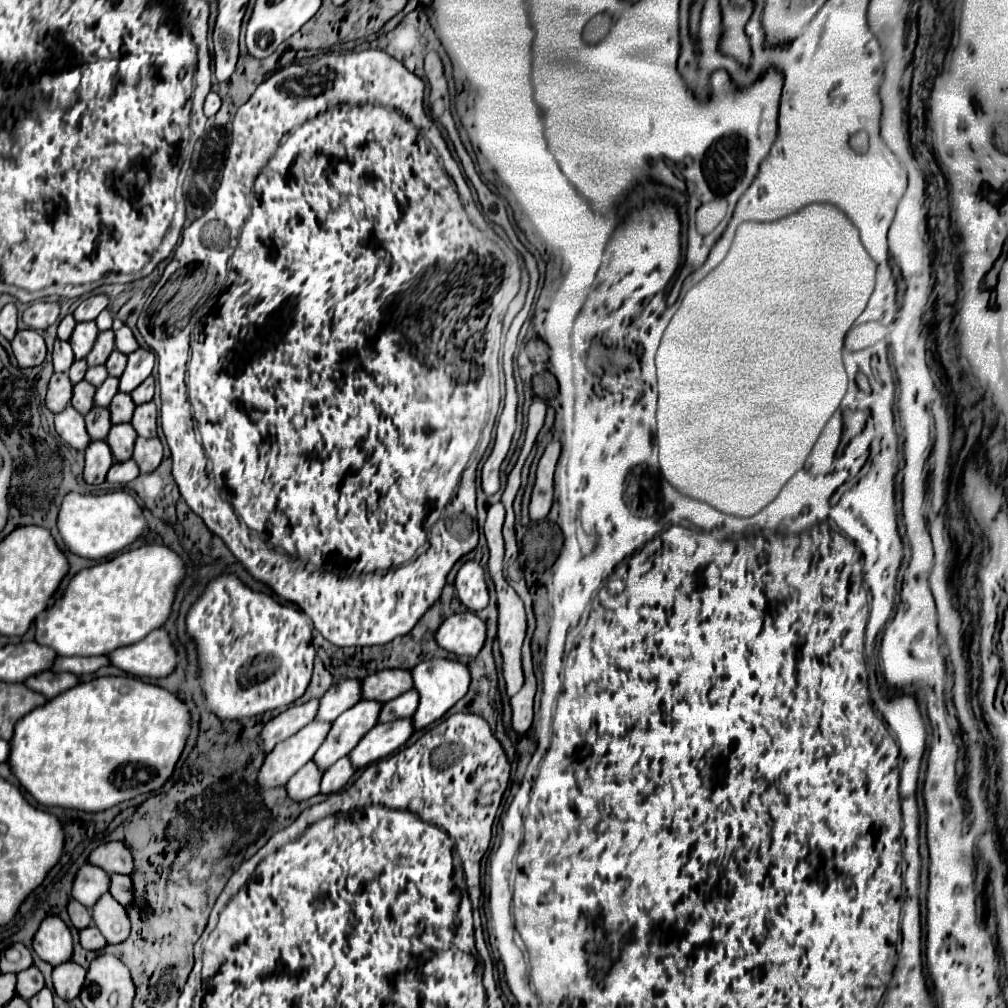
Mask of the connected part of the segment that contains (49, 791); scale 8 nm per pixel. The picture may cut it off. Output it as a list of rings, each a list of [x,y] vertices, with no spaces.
[[[130,676],[96,678],[70,688],[66,694],[58,694],[42,708],[18,720],[8,762],[22,786],[42,806],[104,812],[138,794],[160,790],[174,774],[174,766],[188,740],[188,728],[188,706],[166,688]]]

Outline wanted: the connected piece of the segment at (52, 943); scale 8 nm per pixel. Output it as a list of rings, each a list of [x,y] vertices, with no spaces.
[[[56,916],[46,918],[34,936],[32,948],[42,960],[50,962],[52,966],[64,964],[72,960],[72,952],[74,952],[72,932],[60,918]]]

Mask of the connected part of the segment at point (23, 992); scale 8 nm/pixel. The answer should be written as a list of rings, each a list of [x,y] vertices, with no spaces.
[[[30,966],[26,972],[18,974],[18,996],[24,1000],[34,998],[44,988],[44,976],[36,966]]]

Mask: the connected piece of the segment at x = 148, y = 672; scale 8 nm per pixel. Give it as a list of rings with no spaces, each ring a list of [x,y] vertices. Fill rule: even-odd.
[[[166,630],[150,632],[142,642],[108,654],[112,664],[140,678],[166,678],[178,666],[178,652]]]

